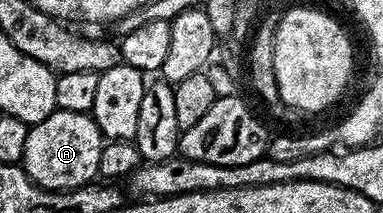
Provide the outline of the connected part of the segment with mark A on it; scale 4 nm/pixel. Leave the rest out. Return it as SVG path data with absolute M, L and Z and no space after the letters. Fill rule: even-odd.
M55 109L40 124L29 126L22 166L39 187L45 187L48 191L73 191L75 187L84 187L99 176L98 160L102 157L105 142L91 114Z

